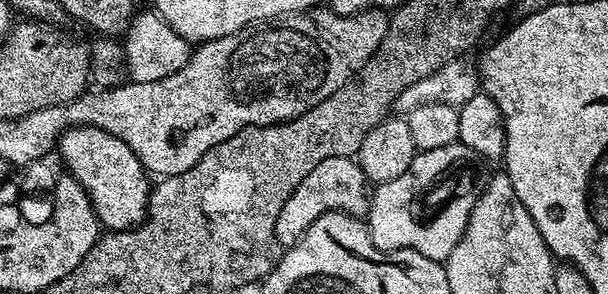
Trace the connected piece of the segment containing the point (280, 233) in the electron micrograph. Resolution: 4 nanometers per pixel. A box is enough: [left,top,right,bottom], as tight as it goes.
[276,156,370,245]

